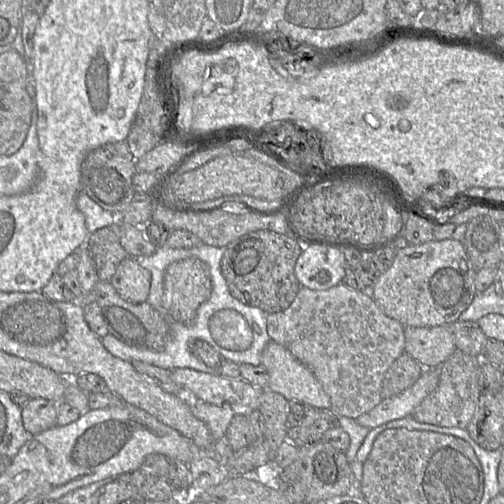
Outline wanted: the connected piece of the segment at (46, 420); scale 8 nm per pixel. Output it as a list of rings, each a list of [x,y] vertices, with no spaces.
[[[42,398],[30,399],[22,409],[22,421],[32,436],[44,432],[57,424],[58,403]]]

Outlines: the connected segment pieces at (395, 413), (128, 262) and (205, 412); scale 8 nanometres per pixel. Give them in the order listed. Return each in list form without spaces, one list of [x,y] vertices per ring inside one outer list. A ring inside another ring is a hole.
[[[439,367],[425,368],[411,387],[383,399],[372,410],[356,418],[356,421],[368,429],[373,429],[392,420],[411,416],[416,407],[436,389],[438,381]]]
[[[127,256],[110,280],[122,299],[133,304],[146,302],[150,293],[151,273]]]
[[[191,400],[191,410],[196,418],[208,426],[215,440],[225,438],[235,415],[229,405],[214,405],[199,400]]]

